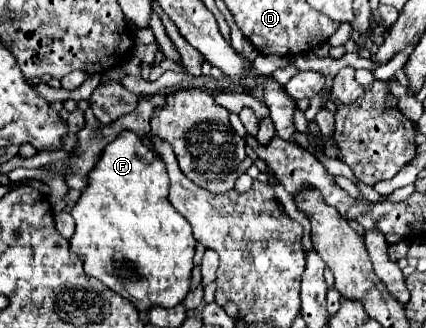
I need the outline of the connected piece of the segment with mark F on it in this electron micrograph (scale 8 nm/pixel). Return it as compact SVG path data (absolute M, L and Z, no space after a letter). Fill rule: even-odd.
M125 130L123 134L119 134L117 140L113 140L111 144L107 144L107 148L103 150L103 154L101 154L101 158L99 158L97 168L89 174L89 178L91 178L89 186L83 190L81 200L79 200L77 206L71 210L77 228L75 228L73 238L69 240L73 254L77 254L77 258L83 262L85 274L87 274L87 276L93 276L93 278L97 278L97 280L101 280L107 288L111 288L111 290L117 292L119 296L127 298L139 312L147 312L147 310L151 310L151 308L155 308L155 306L173 308L173 306L181 304L183 298L187 296L189 288L191 288L191 270L193 270L193 266L195 266L195 264L193 264L193 254L195 254L195 244L197 244L197 242L195 242L195 238L193 238L193 232L191 232L189 222L171 206L171 202L169 202L169 198L167 198L167 194L169 194L169 178L167 178L167 172L165 172L165 164L163 164L159 158L155 158L153 152L149 152L149 148L139 140L137 134Z

